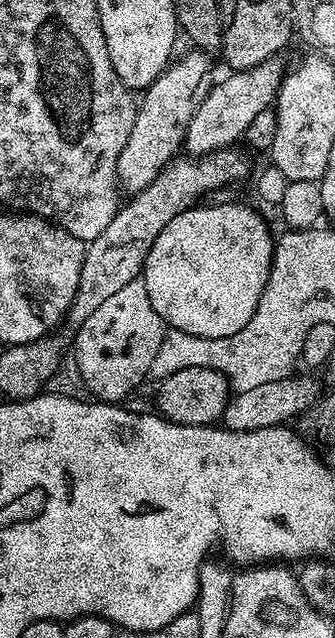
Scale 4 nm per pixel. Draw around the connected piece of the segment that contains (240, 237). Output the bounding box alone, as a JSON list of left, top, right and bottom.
[143,204,275,338]

